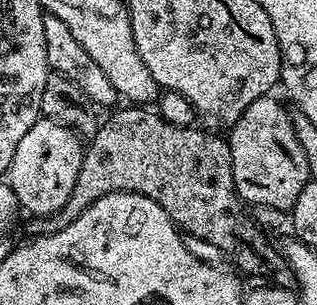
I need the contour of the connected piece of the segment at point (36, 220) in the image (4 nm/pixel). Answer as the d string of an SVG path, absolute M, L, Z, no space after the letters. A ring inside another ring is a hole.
M138 104L125 108L115 109L115 114L107 122L103 121L89 139L90 146L88 142L68 204L55 214L31 217L26 226L27 235L60 232L60 228L72 224L100 196L115 192L139 194L156 200L179 231L223 250L243 275L255 274L258 280L293 287L294 273L281 249L273 246L269 236L242 211L244 203L234 190L229 141L197 125L168 124L153 109Z

